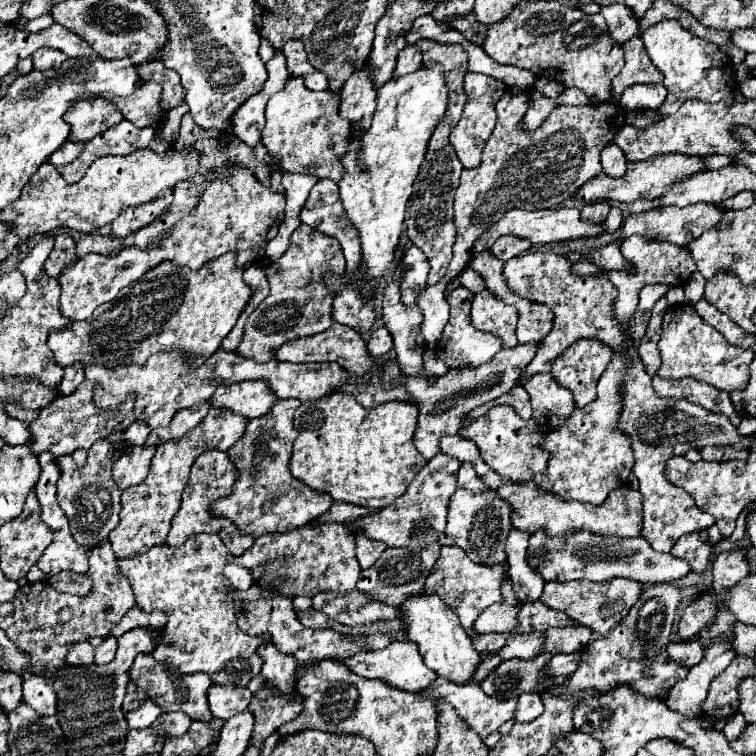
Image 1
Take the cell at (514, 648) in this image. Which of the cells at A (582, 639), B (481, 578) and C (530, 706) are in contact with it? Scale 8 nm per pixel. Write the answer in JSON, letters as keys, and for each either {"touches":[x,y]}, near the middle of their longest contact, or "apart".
{"A":{"touches":[544,642]},"B":"apart","C":"apart"}

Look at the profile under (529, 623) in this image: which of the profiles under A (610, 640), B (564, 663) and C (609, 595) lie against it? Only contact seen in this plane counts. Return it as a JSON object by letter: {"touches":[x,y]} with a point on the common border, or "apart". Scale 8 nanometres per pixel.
{"A":"apart","B":"apart","C":{"touches":[560,611]}}

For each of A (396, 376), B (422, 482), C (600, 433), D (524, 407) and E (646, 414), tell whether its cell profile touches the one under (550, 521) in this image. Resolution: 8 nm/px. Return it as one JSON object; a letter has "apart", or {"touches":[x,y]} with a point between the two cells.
{"A":{"touches":[442,436]},"B":{"touches":[451,456]},"C":{"touches":[576,500]},"D":"apart","E":{"touches":[642,511]}}

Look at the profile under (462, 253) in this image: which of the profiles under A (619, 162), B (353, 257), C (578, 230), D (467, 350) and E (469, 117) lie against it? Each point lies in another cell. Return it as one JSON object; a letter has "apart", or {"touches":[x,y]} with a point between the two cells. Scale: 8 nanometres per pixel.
{"A":{"touches":[600,156]},"B":"apart","C":{"touches":[505,213]},"D":{"touches":[446,322]},"E":{"touches":[490,134]}}

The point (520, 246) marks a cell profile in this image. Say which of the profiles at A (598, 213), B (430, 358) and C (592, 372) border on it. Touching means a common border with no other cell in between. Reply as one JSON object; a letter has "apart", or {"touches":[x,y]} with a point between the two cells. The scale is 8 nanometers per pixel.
{"A":"apart","B":"apart","C":"apart"}

